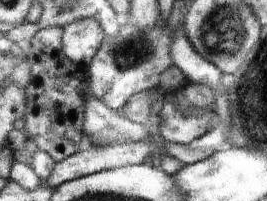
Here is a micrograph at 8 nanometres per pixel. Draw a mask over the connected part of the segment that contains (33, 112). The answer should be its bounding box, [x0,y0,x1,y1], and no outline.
[22,27,89,163]

